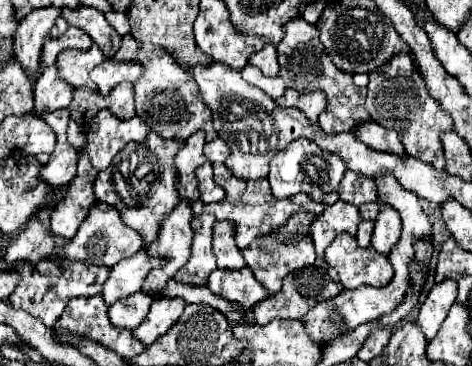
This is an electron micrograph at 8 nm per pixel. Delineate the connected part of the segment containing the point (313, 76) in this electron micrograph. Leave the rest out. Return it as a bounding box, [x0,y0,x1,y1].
[276,18,368,134]

